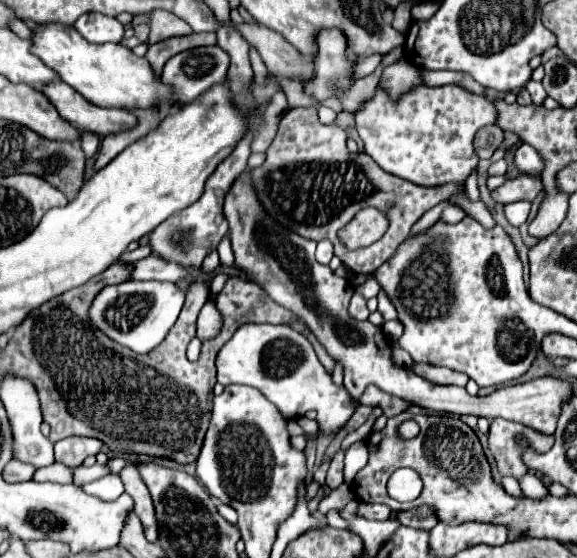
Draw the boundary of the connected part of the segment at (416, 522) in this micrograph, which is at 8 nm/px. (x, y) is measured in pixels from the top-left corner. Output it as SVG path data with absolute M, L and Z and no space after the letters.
M418 506L418 508L410 508L406 512L398 512L396 518L402 526L412 526L412 528L424 530L424 532L430 532L432 526L438 524L436 514L432 514L432 510L428 510L428 506Z

